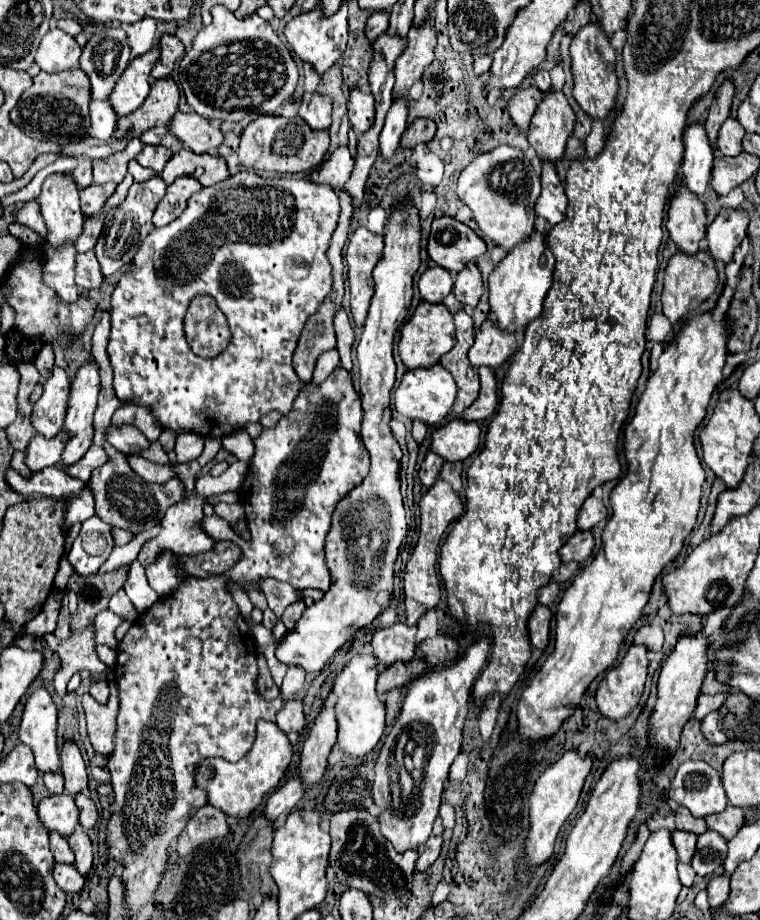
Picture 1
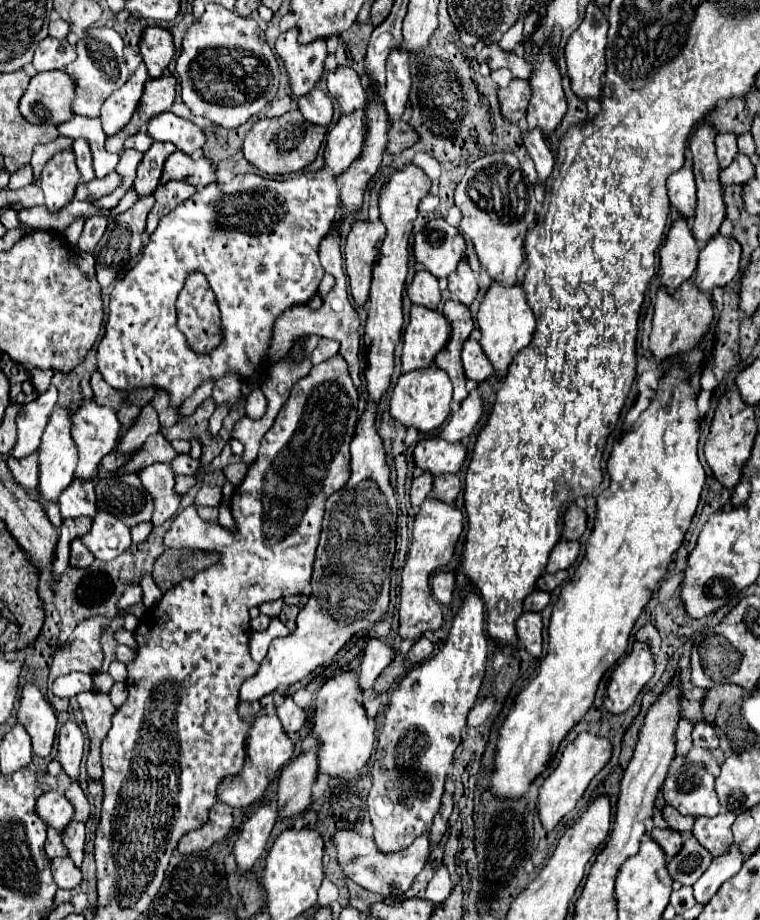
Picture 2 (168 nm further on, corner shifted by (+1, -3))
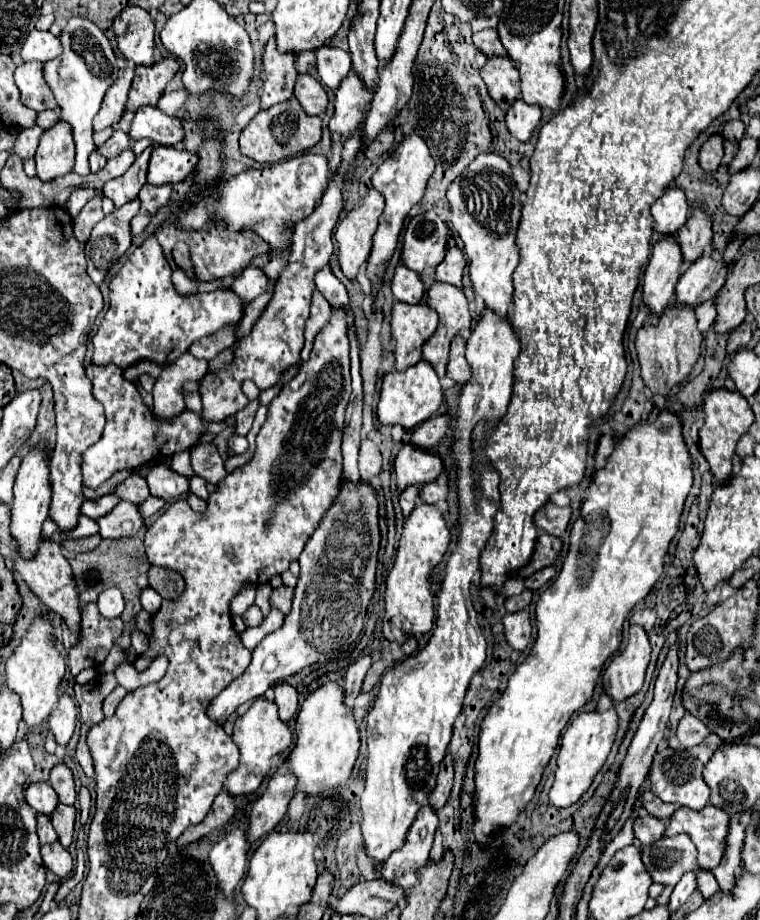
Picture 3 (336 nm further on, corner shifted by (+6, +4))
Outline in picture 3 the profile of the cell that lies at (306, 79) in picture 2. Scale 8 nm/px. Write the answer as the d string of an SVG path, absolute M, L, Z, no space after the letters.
M274 38L268 40L266 50L264 50L264 84L260 92L260 108L270 108L278 102L290 100L294 92L294 82L296 82L296 68L294 68L294 54L280 54L276 50Z

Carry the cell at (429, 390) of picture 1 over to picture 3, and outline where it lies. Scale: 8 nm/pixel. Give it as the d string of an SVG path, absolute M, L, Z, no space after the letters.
M420 360L418 364L410 366L404 372L392 370L384 376L376 416L378 416L378 422L384 426L400 424L406 430L410 430L410 428L418 426L420 422L426 422L428 418L432 418L434 412L440 408L440 404L442 404L440 380L438 380L436 372L432 370L432 364L428 364L426 360Z

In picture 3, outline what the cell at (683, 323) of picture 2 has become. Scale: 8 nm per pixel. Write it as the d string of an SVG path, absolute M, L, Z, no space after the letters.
M668 306L660 320L658 326L642 326L636 334L636 352L638 352L638 362L642 368L642 380L646 388L656 396L668 396L670 390L686 380L686 376L692 372L696 360L700 358L700 346L702 346L702 334L696 328L696 318L694 310L690 306Z

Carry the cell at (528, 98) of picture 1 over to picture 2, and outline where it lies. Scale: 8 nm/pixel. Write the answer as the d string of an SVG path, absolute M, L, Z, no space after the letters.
M513 79L509 87L499 89L499 103L501 103L501 115L511 121L517 123L525 117L527 113L527 105L531 99L531 87L527 81L523 79Z

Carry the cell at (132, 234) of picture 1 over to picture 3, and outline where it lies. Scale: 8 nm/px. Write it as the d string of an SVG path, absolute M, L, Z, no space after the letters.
M128 202L122 208L116 208L112 214L104 216L94 230L90 240L86 242L86 260L88 274L94 284L100 284L106 272L118 262L118 258L130 248L130 220L136 216L140 202Z

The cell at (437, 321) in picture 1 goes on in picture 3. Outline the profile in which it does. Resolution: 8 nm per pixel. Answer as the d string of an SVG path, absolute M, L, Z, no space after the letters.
M394 302L390 324L396 340L396 370L406 370L422 360L422 346L436 332L438 314L426 304Z

